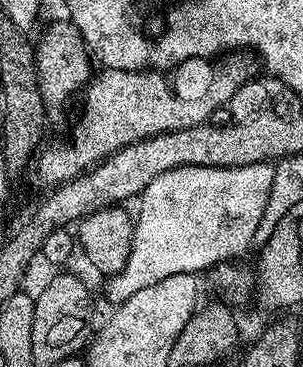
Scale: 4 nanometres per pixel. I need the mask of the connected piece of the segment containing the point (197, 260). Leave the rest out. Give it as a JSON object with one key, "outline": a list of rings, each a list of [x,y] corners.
{"outline":[[[266,162],[234,168],[181,166],[159,174],[141,191],[141,209],[135,212],[127,266],[106,279],[105,296],[110,305],[127,302],[131,294],[163,282],[171,274],[205,274],[208,268],[252,249],[275,172],[274,165]]]}

